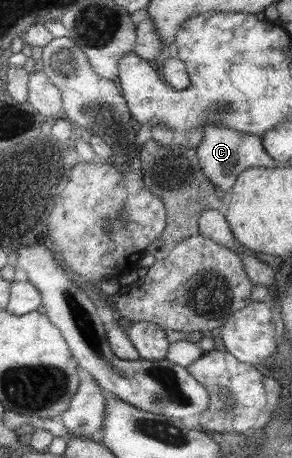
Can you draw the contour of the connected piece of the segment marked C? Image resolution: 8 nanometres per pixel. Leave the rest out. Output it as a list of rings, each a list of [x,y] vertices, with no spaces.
[[[206,124],[203,127],[203,137],[197,151],[201,170],[204,171],[205,177],[209,179],[210,184],[216,190],[224,193],[224,198],[229,194],[230,189],[236,183],[237,176],[243,170],[254,168],[255,166],[275,167],[273,158],[270,158],[265,153],[260,136],[244,134],[224,126]]]

